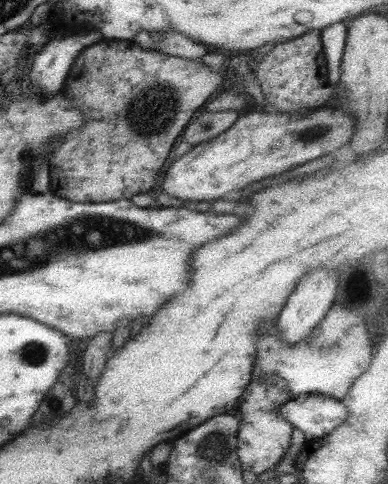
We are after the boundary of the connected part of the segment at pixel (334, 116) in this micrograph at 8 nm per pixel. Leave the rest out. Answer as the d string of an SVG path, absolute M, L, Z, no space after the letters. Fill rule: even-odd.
M322 107L308 112L241 113L227 130L192 146L167 168L159 188L161 193L183 202L217 200L239 193L251 182L301 166L331 153L348 142L354 118L345 107Z

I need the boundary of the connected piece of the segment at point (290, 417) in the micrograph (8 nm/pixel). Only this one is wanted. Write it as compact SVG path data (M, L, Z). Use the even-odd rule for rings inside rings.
M302 394L289 399L278 412L293 428L299 429L307 441L331 434L348 417L341 400L319 394Z

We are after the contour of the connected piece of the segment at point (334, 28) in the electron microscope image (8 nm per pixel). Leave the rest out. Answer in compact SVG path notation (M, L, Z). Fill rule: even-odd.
M336 22L321 30L320 43L326 60L326 77L329 84L335 84L341 74L341 59L346 41L345 22Z

